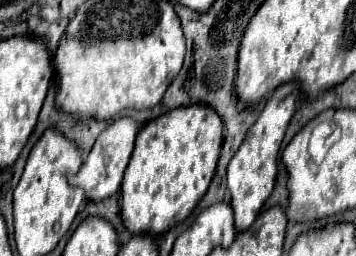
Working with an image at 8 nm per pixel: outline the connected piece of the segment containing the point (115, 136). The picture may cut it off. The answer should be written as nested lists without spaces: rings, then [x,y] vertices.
[[[122,117],[122,119],[116,119],[112,125],[108,125],[100,137],[96,139],[92,151],[88,153],[82,169],[72,177],[72,183],[76,187],[82,187],[86,197],[92,199],[92,201],[102,201],[110,195],[114,195],[118,189],[120,189],[120,183],[122,183],[122,177],[124,177],[124,171],[128,167],[128,161],[130,161],[130,155],[134,151],[134,143],[136,143],[136,135],[140,131],[140,125],[130,119],[130,117]]]

